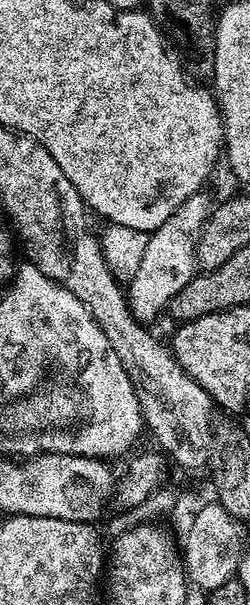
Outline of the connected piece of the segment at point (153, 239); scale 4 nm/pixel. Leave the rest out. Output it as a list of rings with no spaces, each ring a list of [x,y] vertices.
[[[199,191],[192,194],[159,229],[149,234],[140,265],[131,279],[127,280],[128,308],[132,310],[132,316],[145,325],[151,324],[151,319],[158,318],[163,311],[165,314],[172,298],[197,274],[196,239],[211,216],[214,205],[205,193]]]

